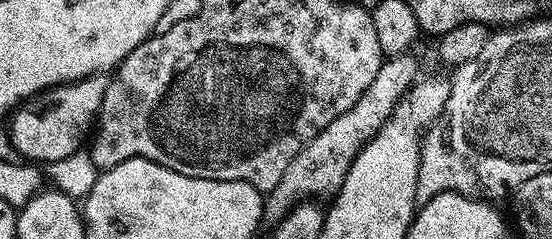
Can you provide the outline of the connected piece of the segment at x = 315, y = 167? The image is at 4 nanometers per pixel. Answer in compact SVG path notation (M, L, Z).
M413 53L386 58L379 73L375 73L375 77L365 86L361 96L350 107L338 110L337 115L322 131L318 131L312 139L301 144L293 160L285 166L283 177L279 177L276 185L264 196L264 218L276 221L281 219L290 207L302 201L336 192L345 180L345 175L351 169L357 154L391 117L395 105L413 86L418 75L417 59Z

